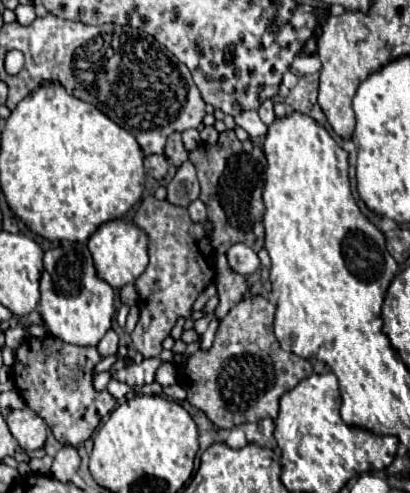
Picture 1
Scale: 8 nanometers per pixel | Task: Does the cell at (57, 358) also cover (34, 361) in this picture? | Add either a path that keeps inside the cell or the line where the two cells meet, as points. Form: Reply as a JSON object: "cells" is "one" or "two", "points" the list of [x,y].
{"cells":"one","points":[[52,353]]}

